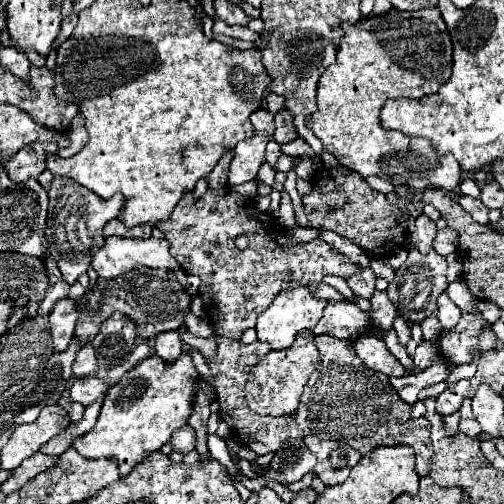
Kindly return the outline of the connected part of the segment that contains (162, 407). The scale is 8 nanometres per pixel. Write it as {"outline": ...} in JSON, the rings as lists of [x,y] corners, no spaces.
{"outline":[[[182,352],[176,360],[164,362],[156,354],[148,356],[128,370],[118,384],[106,392],[96,426],[74,442],[74,448],[84,458],[116,458],[120,476],[126,476],[142,456],[160,450],[174,430],[188,424],[194,406],[198,372],[192,356]]]}

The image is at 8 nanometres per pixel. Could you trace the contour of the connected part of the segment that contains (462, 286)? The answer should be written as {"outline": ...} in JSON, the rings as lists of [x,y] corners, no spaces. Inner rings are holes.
{"outline":[[[458,278],[456,282],[452,282],[450,286],[448,286],[448,296],[450,296],[450,300],[458,306],[458,308],[462,308],[464,312],[466,310],[470,310],[470,312],[476,312],[478,314],[478,308],[476,308],[476,298],[470,294],[470,290],[466,288],[466,282],[462,280],[462,278]]]}

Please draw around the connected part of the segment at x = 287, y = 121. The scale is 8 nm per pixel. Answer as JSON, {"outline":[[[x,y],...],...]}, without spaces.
{"outline":[[[290,110],[278,112],[278,114],[274,116],[274,120],[276,120],[276,134],[274,134],[274,138],[276,138],[278,144],[288,144],[288,142],[292,142],[292,140],[298,138],[296,128],[294,128],[294,124],[292,124]]]}

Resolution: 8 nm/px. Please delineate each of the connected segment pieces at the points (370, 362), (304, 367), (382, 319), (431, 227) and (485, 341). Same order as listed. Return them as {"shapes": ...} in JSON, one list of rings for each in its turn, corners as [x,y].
{"shapes":[[[[370,334],[370,336],[362,336],[362,340],[352,340],[356,354],[362,358],[362,362],[376,370],[382,372],[386,376],[404,376],[406,368],[402,368],[402,364],[398,362],[396,356],[392,356],[392,352],[386,348],[384,340],[380,340],[380,336]]],[[[302,330],[298,332],[294,344],[286,350],[270,350],[252,370],[246,382],[246,402],[252,412],[260,416],[284,416],[284,414],[294,414],[302,390],[310,378],[310,374],[320,366],[322,358],[320,352],[314,344],[314,332],[312,330]]],[[[374,292],[374,296],[370,298],[370,304],[372,304],[372,312],[368,312],[368,316],[374,320],[376,328],[380,330],[386,330],[386,328],[392,328],[392,320],[396,318],[396,306],[390,302],[388,294],[386,292]]],[[[426,214],[416,218],[416,230],[412,234],[412,242],[414,242],[416,250],[420,250],[422,254],[428,254],[432,248],[434,236],[436,236],[436,224]]],[[[488,328],[486,332],[482,332],[482,336],[480,336],[480,350],[482,350],[482,352],[496,348],[496,343],[497,337],[490,328]]]]}

